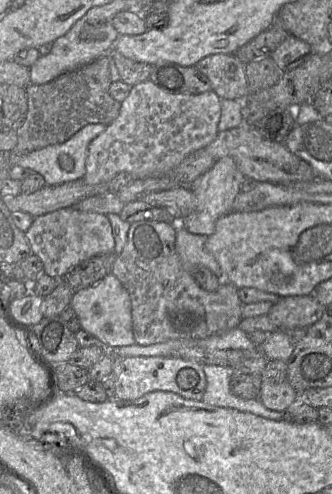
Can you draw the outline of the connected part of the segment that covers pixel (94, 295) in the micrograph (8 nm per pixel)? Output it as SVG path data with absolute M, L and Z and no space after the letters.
M113 274L106 275L91 287L75 291L70 306L79 319L81 329L95 336L100 345L120 347L135 344L130 296Z

